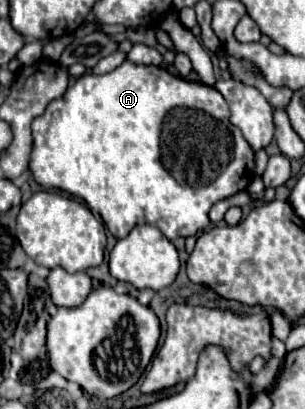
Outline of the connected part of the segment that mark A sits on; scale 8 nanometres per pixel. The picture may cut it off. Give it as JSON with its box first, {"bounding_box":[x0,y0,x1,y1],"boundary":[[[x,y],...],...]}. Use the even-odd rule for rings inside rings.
{"bounding_box":[29,61,255,239],"boundary":[[[125,61],[123,65],[119,65],[115,71],[105,73],[105,75],[93,75],[93,73],[85,73],[81,75],[75,85],[71,85],[65,95],[61,99],[53,99],[45,113],[41,117],[37,117],[33,121],[33,151],[31,151],[31,161],[29,161],[29,169],[35,177],[35,181],[45,187],[45,189],[61,189],[67,191],[79,199],[83,199],[87,203],[87,207],[91,211],[97,211],[101,215],[101,219],[105,221],[107,229],[111,231],[111,235],[115,239],[123,239],[129,235],[129,231],[135,225],[155,225],[157,229],[161,229],[161,233],[167,239],[177,239],[177,237],[189,237],[189,235],[197,235],[199,231],[207,229],[209,225],[209,209],[221,201],[227,199],[239,191],[243,191],[251,177],[253,177],[253,169],[255,169],[255,155],[253,149],[249,147],[249,143],[243,139],[241,131],[231,125],[229,121],[229,107],[227,101],[221,97],[221,93],[217,93],[217,89],[203,85],[203,83],[195,83],[195,81],[185,81],[181,77],[171,75],[169,71],[161,69],[161,67],[151,67],[151,65],[135,65],[131,61]]]}

